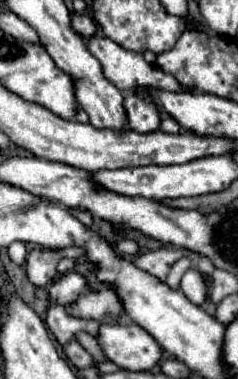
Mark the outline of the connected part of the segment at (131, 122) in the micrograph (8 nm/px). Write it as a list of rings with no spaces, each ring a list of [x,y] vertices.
[[[139,94],[125,96],[127,126],[135,132],[155,132],[161,126],[161,116],[151,102],[145,102]]]

